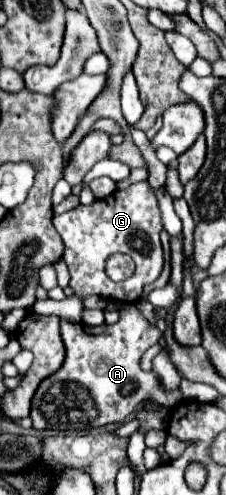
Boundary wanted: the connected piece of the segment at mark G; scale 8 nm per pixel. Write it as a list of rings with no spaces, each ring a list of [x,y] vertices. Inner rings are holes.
[[[138,182],[138,184],[132,184],[130,188],[126,190],[116,190],[114,196],[108,196],[104,200],[94,200],[94,204],[90,206],[78,206],[66,214],[60,214],[60,216],[54,216],[54,228],[58,230],[58,234],[62,236],[64,240],[64,262],[70,270],[70,286],[76,290],[76,296],[72,298],[66,298],[62,302],[56,302],[56,300],[38,300],[36,306],[32,306],[34,312],[38,314],[56,314],[60,318],[66,318],[70,322],[76,322],[80,318],[80,312],[82,312],[82,302],[80,298],[82,296],[90,296],[90,294],[96,294],[96,296],[102,296],[102,298],[108,298],[108,300],[116,300],[116,302],[136,302],[140,296],[142,296],[142,290],[146,284],[152,284],[160,272],[162,272],[162,266],[164,266],[164,258],[162,258],[162,246],[160,246],[160,230],[162,230],[162,214],[160,214],[160,208],[158,208],[158,198],[154,194],[154,190],[150,188],[148,182]],[[114,252],[122,252],[122,254],[128,254],[134,262],[136,262],[136,272],[126,278],[124,282],[112,282],[106,272],[104,272],[104,264],[106,260],[114,254]]]

